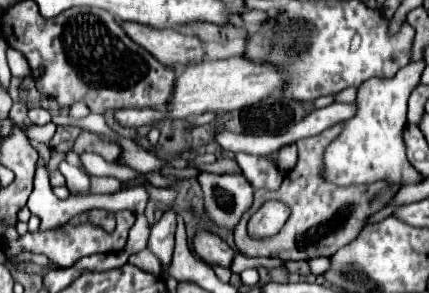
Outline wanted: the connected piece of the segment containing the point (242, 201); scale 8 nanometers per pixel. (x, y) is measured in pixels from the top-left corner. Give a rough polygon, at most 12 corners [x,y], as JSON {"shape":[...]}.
{"shape":[[200,172],[208,216],[234,228],[252,204],[242,174]]}

